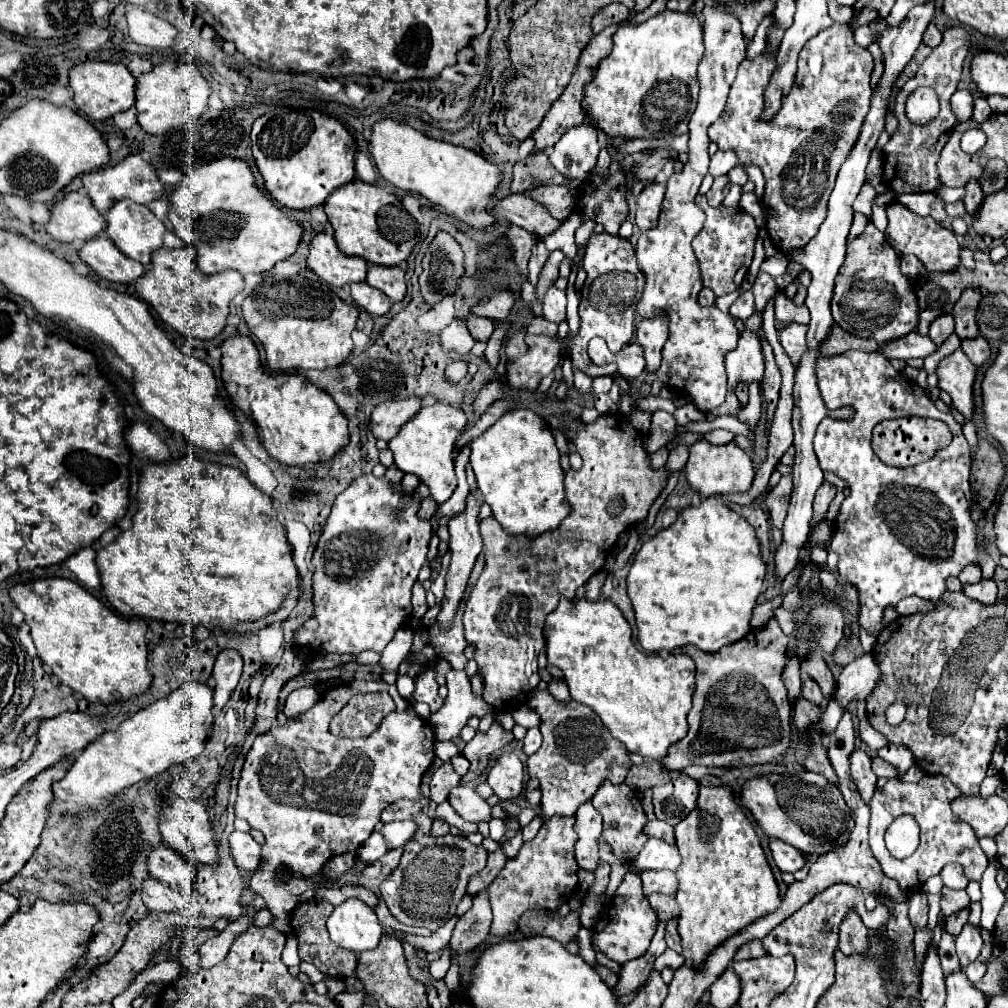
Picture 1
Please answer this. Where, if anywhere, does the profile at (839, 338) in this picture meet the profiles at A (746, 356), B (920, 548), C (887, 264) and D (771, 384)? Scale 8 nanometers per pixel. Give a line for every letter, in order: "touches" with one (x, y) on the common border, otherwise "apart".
A: apart
B: touches (847, 351)
C: touches (856, 335)
D: apart

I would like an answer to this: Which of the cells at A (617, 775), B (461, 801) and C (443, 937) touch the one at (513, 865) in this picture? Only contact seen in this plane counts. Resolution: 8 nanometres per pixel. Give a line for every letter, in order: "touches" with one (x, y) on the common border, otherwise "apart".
A: touches (558, 816)
B: apart
C: apart

